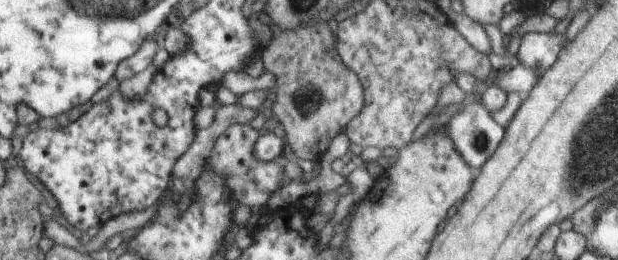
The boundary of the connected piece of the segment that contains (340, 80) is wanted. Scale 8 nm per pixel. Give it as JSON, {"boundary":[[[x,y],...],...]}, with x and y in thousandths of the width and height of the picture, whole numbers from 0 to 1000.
{"boundary":[[[521,85],[510,88],[506,104],[485,100],[471,119],[461,112],[461,119],[443,127],[439,169],[421,212],[427,273],[435,273],[447,300],[443,358],[448,404],[439,404],[439,431],[458,488],[461,569],[474,615],[494,612],[494,619],[508,623],[518,612],[536,535],[557,504],[563,465],[584,427],[584,404],[587,404],[587,342],[581,304],[545,219],[537,104],[539,85]]]}

